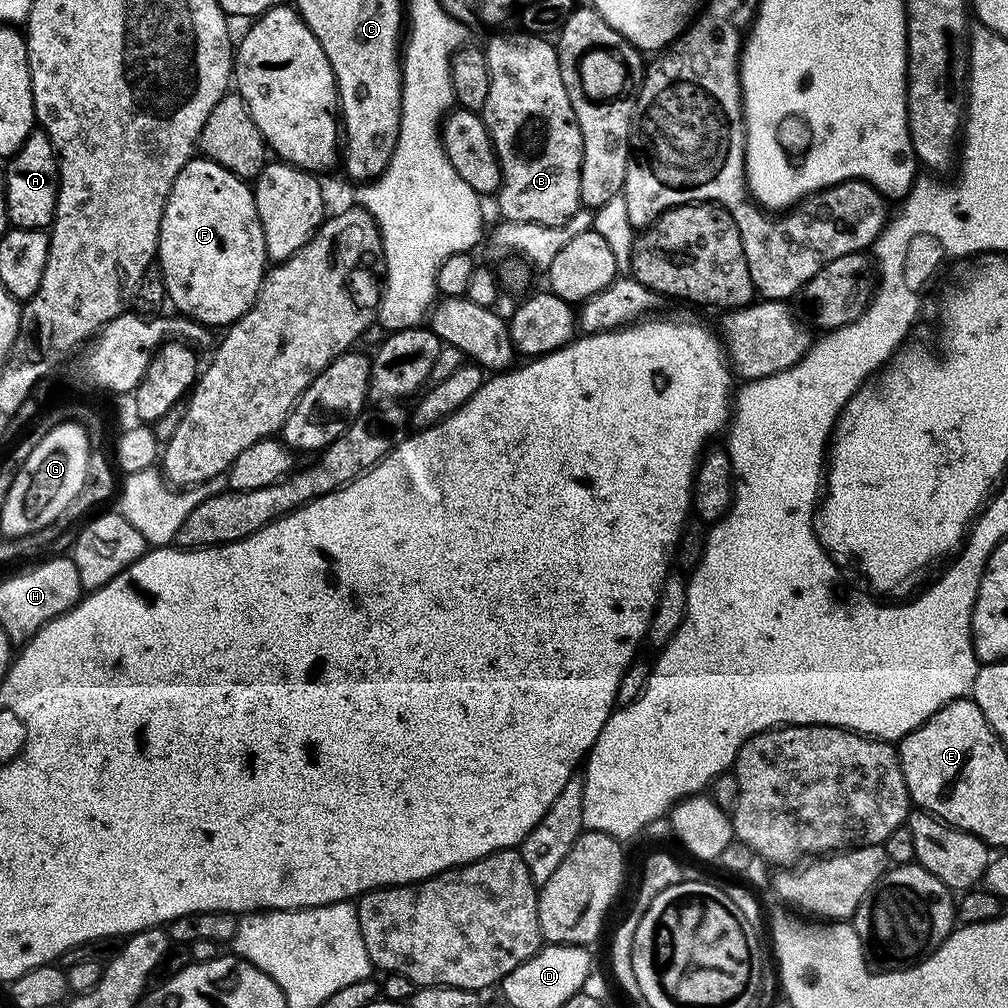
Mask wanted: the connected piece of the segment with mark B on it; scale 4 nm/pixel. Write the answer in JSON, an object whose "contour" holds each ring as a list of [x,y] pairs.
{"contour":[[[523,30],[508,32],[505,36],[492,36],[488,45],[483,45],[482,51],[488,69],[490,70],[490,94],[486,94],[486,102],[482,109],[482,119],[488,137],[492,139],[492,149],[496,152],[496,161],[500,163],[500,187],[495,193],[494,199],[500,207],[500,212],[505,221],[514,223],[538,223],[542,226],[560,227],[571,218],[576,211],[582,208],[580,203],[580,171],[582,170],[582,130],[578,130],[578,122],[574,118],[574,110],[570,106],[570,98],[566,86],[562,82],[562,70],[560,60],[556,56],[556,44],[551,39],[540,34],[529,34]]]}

